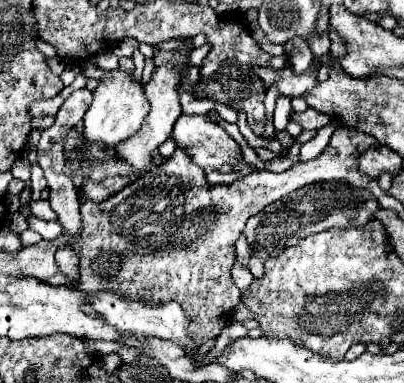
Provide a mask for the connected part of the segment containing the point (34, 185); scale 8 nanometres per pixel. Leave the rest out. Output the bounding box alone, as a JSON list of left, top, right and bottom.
[31,164,45,202]

